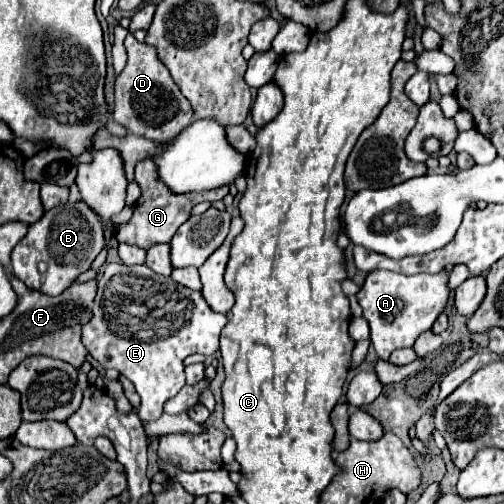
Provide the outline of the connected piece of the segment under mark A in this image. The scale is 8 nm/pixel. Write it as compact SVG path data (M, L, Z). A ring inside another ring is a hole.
M372 271L358 293L358 303L370 323L370 339L380 359L388 359L394 349L412 347L420 333L428 331L448 301L446 273L402 275L394 271Z

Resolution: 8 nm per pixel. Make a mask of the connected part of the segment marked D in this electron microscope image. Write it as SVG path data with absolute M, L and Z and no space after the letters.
M128 33L126 51L128 51L128 63L126 69L116 79L116 87L114 87L116 99L114 99L112 117L116 123L124 125L132 135L140 135L156 143L166 143L192 123L194 111L190 107L190 101L182 95L178 85L172 81L166 65L162 65L154 47L146 43L138 43L134 35Z

